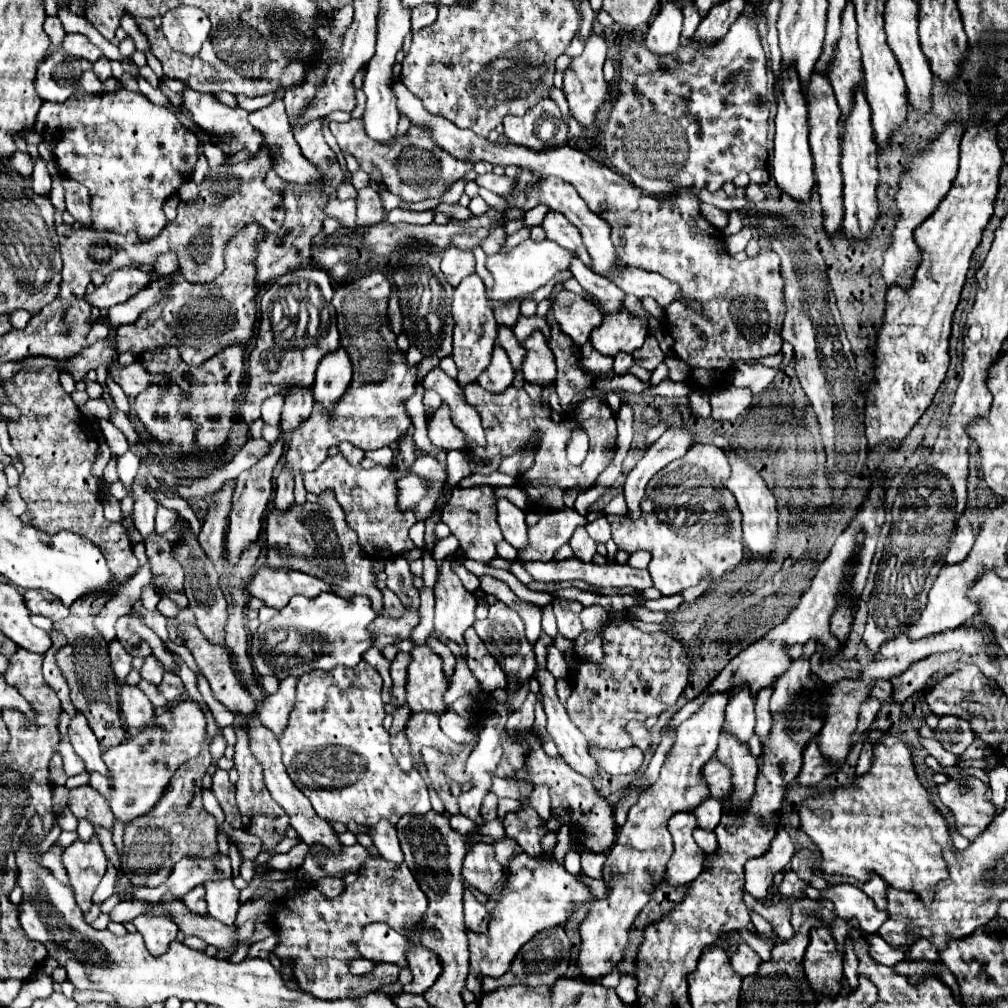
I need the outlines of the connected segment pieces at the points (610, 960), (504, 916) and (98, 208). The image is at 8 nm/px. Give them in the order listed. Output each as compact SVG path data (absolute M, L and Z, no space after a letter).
M710 694L700 710L676 728L676 742L662 766L658 782L642 790L638 802L630 808L626 824L620 828L616 838L616 846L612 846L604 864L604 880L610 888L608 896L604 900L590 902L590 912L580 926L582 946L576 968L580 970L584 982L600 980L616 970L616 966L622 962L634 918L652 900L652 892L660 886L664 866L672 856L668 820L676 812L694 810L702 800L708 798L708 790L698 780L698 774L704 762L708 762L716 752L728 700L728 694Z
M520 852L508 864L508 884L502 890L502 898L498 900L494 914L494 924L490 924L488 934L468 932L470 942L470 974L466 980L466 988L480 996L482 978L484 976L500 976L508 970L516 952L540 930L562 926L568 916L582 906L586 900L592 900L590 886L582 882L582 874L570 874L554 856L528 856Z
M126 88L102 94L76 90L68 102L42 102L36 122L20 136L26 138L28 132L38 132L42 136L42 142L52 150L56 168L64 178L76 180L90 190L94 230L108 230L116 234L136 232L140 242L156 238L156 234L160 234L160 230L168 224L162 206L184 182L192 178L194 164L198 160L196 136L186 130L164 106L156 106L140 92Z

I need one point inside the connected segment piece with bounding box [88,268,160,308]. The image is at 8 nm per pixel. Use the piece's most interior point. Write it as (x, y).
(120, 285)

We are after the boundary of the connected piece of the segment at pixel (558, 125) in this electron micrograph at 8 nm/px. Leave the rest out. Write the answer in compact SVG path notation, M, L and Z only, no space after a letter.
M540 100L524 116L504 118L504 136L508 142L530 148L546 150L550 146L562 146L566 142L566 124L562 122L560 108L554 100Z

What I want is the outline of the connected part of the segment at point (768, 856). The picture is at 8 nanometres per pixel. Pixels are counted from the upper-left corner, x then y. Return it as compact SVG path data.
M776 826L776 838L770 842L770 848L760 858L746 862L746 884L744 888L754 898L764 898L772 884L772 876L790 862L794 856L794 844L784 826Z

